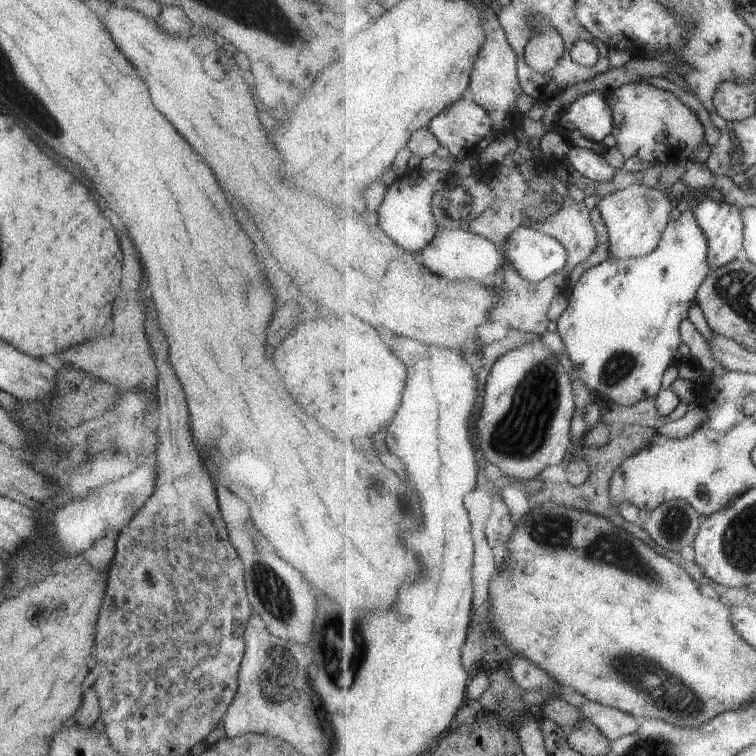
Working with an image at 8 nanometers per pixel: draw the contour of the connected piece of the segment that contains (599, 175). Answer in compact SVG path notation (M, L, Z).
M572 146L568 160L572 167L596 182L610 182L616 176L617 168L610 166L604 155L594 150Z

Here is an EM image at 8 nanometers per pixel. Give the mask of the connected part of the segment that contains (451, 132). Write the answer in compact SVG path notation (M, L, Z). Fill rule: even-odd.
M476 99L458 100L448 110L438 115L429 127L438 135L443 146L447 146L456 160L477 157L502 134L494 128L494 118L490 111Z

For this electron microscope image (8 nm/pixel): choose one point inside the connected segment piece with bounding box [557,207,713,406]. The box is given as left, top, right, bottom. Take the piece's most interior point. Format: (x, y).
(624, 316)

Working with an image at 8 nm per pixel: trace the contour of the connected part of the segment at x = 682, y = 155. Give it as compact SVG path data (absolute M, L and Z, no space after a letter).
M644 84L630 85L614 89L607 98L608 104L614 108L614 136L626 159L640 156L654 167L662 164L679 167L688 165L696 150L708 144L698 114L670 91Z

